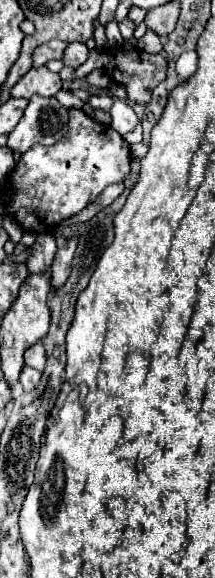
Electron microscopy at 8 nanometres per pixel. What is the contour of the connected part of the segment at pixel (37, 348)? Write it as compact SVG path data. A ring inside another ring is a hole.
M37 343L37 345L33 345L31 349L27 349L27 353L25 353L25 363L29 365L29 367L35 367L35 369L39 369L39 371L43 371L45 369L45 363L47 363L47 357L45 357L47 353L45 353L45 347L41 345L41 343Z

